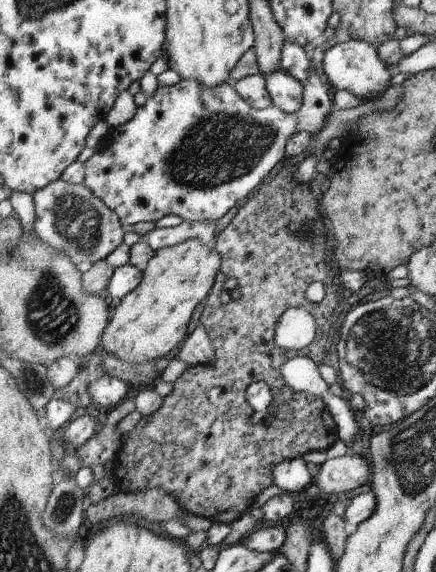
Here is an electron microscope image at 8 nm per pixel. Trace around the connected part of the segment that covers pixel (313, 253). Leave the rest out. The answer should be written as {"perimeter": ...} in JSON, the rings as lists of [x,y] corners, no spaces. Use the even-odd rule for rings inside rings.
{"perimeter":[[[287,159],[286,164],[276,177],[274,177],[270,183],[264,183],[259,193],[243,207],[240,207],[236,216],[230,221],[230,224],[217,237],[214,247],[216,251],[222,255],[223,263],[216,276],[215,285],[211,289],[208,305],[212,305],[210,311],[226,311],[226,313],[218,315],[218,319],[210,319],[210,321],[216,321],[216,325],[210,325],[210,329],[212,329],[210,339],[215,349],[215,358],[212,362],[207,364],[188,366],[184,373],[174,382],[172,392],[163,398],[160,409],[152,415],[142,416],[134,429],[121,434],[121,446],[118,450],[118,454],[114,457],[113,466],[111,468],[111,477],[113,478],[115,487],[120,489],[120,491],[124,491],[124,493],[134,493],[150,488],[160,488],[172,494],[173,498],[181,505],[184,511],[189,514],[211,519],[216,524],[231,524],[249,511],[256,495],[258,495],[260,491],[264,491],[266,487],[270,487],[270,485],[273,484],[272,470],[276,464],[284,460],[302,457],[312,450],[328,450],[331,445],[339,439],[336,422],[333,420],[322,398],[315,397],[306,392],[295,392],[291,387],[284,387],[285,381],[279,369],[280,363],[282,363],[280,357],[284,353],[294,353],[294,351],[286,351],[286,349],[278,347],[275,342],[275,327],[279,317],[288,308],[308,305],[308,299],[306,299],[308,286],[312,282],[328,283],[328,281],[332,281],[332,278],[336,277],[336,275],[334,275],[336,271],[330,271],[330,269],[328,269],[328,267],[330,267],[328,265],[328,257],[333,257],[334,255],[332,255],[330,229],[327,226],[327,222],[322,223],[325,219],[325,213],[322,212],[321,209],[321,199],[320,197],[316,197],[316,189],[312,189],[310,183],[307,185],[300,185],[300,181],[296,181],[296,173],[300,173],[299,162],[300,160],[297,159]],[[254,382],[266,383],[266,385],[269,385],[271,388],[271,393],[273,394],[273,400],[271,401],[268,411],[269,415],[266,415],[264,419],[255,417],[254,411],[250,405],[248,405],[248,400],[245,396],[246,388]],[[282,401],[285,401],[293,411],[293,417],[290,420],[281,420],[275,417],[275,411]],[[180,433],[192,433],[192,437],[194,437],[192,441],[195,441],[194,445],[176,445],[176,443],[180,443]]]}

